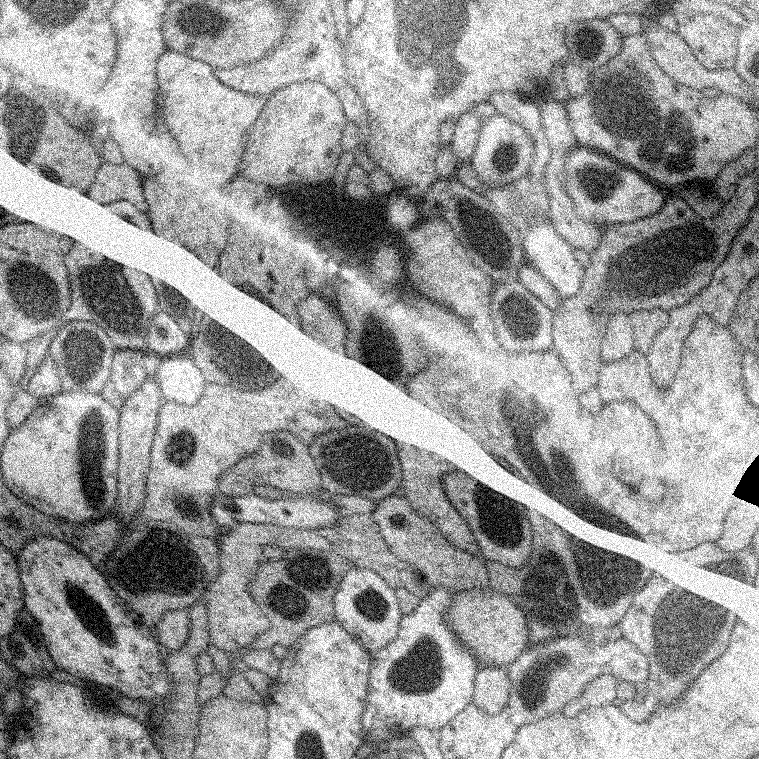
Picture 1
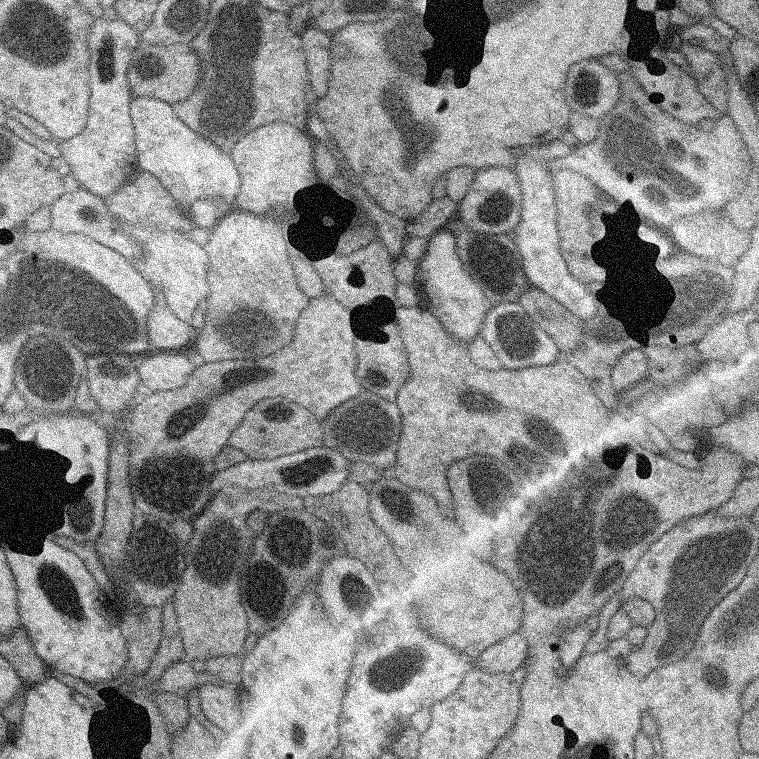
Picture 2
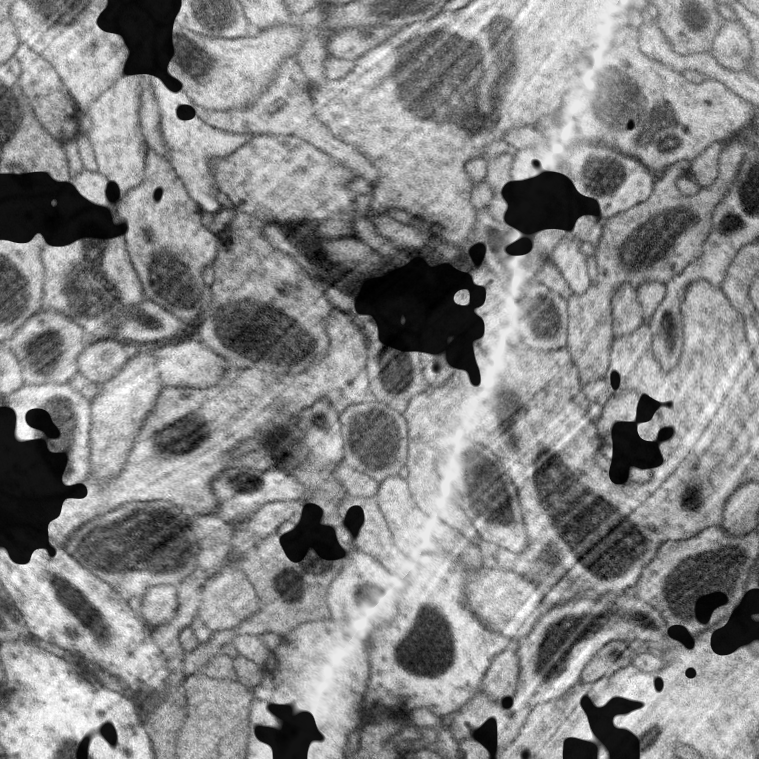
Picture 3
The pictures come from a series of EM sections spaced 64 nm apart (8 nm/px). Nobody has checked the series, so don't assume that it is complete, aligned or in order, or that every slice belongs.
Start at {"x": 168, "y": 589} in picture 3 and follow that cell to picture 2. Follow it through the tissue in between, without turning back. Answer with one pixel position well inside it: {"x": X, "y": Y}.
{"x": 142, "y": 635}

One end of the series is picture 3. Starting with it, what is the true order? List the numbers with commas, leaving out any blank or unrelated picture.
3, 1, 2

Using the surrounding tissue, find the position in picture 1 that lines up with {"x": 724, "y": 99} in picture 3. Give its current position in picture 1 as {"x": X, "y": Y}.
{"x": 745, "y": 116}

